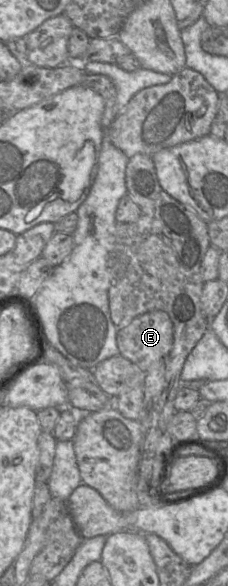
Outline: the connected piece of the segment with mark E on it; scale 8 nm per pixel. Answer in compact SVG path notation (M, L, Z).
M163 310L145 312L133 318L127 326L119 328L116 340L120 354L146 372L156 361L164 360L171 351L174 342L173 322Z

